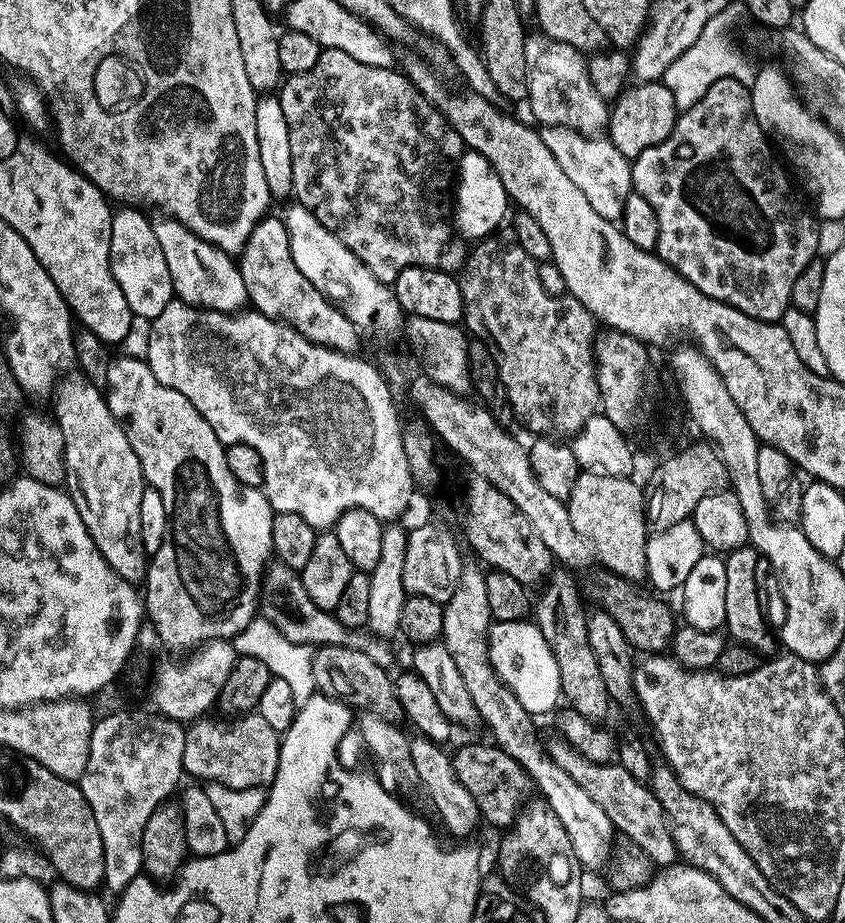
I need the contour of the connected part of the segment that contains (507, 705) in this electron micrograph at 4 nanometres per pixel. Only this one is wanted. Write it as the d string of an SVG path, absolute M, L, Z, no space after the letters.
M468 568L458 576L444 604L442 642L446 650L450 650L450 658L454 658L462 679L466 681L466 690L470 690L470 698L474 698L474 706L478 706L483 727L492 731L491 739L496 747L510 754L510 758L514 758L528 773L535 787L536 784L540 787L539 795L554 810L570 838L572 855L585 869L603 869L614 843L614 829L610 818L606 818L606 810L602 810L602 806L598 806L598 802L594 802L594 798L590 798L590 794L586 794L586 790L582 790L582 786L578 786L578 782L574 782L574 778L570 778L566 770L559 768L546 755L542 744L540 748L536 741L536 728L532 725L535 724L533 717L529 716L522 702L518 702L515 694L492 668L488 629L493 618L490 602L486 602L484 577L485 573L476 568Z

